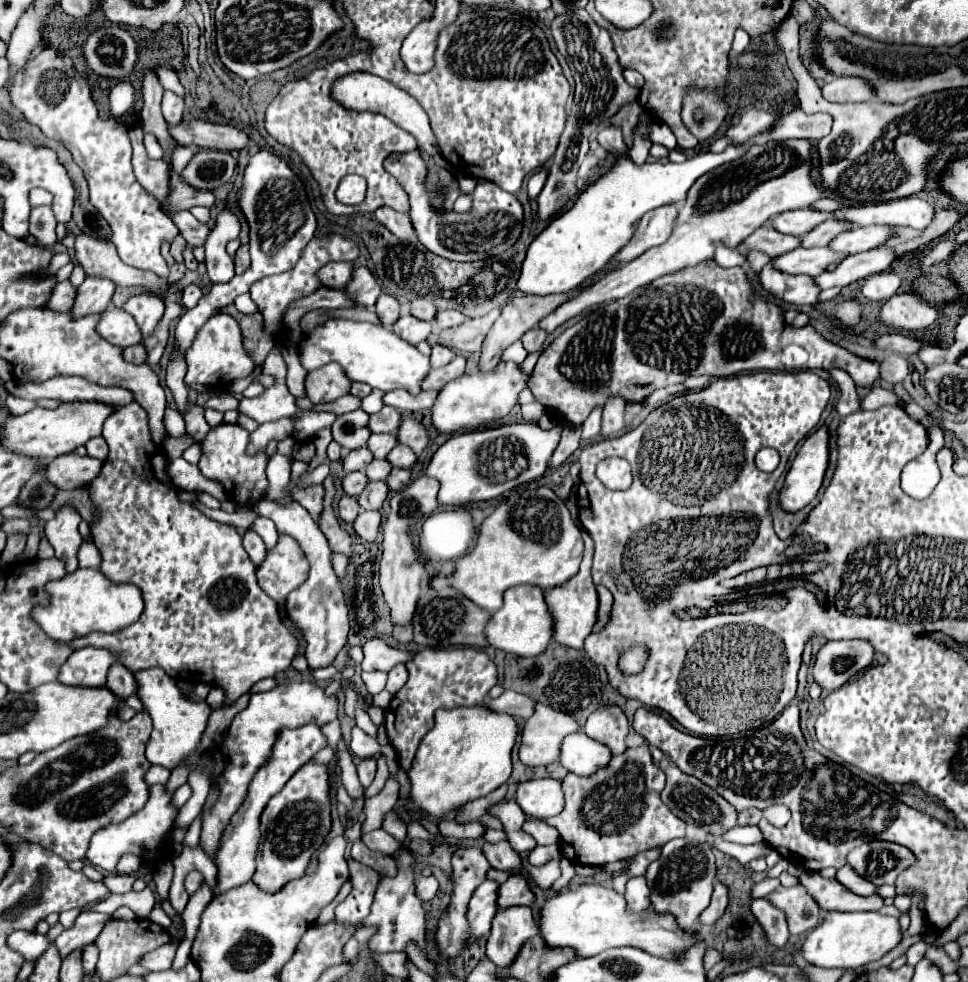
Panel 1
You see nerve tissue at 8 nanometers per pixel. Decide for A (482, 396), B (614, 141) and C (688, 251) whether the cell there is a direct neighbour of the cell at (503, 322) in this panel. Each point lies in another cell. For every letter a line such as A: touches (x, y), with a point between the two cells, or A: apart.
A: touches (487, 370)
B: touches (551, 293)
C: touches (557, 308)

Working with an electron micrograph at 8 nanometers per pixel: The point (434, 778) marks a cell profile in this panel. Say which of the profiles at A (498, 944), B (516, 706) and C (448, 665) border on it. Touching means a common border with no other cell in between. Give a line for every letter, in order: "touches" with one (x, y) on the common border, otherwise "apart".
A: apart
B: touches (499, 711)
C: touches (433, 725)

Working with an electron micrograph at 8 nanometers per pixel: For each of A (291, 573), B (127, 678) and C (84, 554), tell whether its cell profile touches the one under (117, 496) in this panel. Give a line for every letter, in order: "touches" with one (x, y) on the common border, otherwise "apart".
A: touches (263, 589)
B: touches (126, 667)
C: touches (98, 551)

